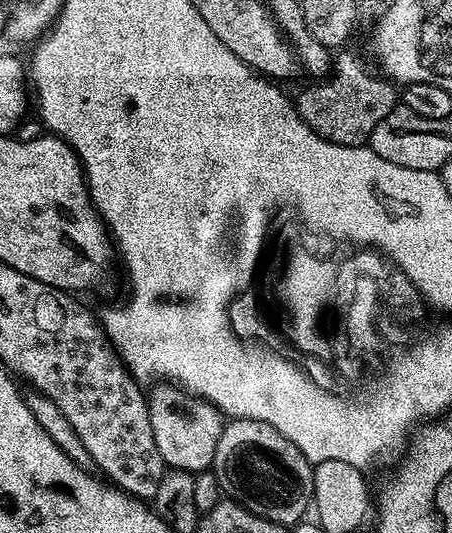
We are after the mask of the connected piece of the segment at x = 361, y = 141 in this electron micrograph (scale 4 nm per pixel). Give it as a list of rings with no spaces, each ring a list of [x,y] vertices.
[[[347,51],[334,54],[333,72],[325,83],[311,83],[315,85],[297,97],[297,108],[301,119],[305,119],[317,135],[342,145],[365,145],[371,140],[373,127],[397,108],[397,89],[386,76],[374,77],[359,62],[357,54],[343,52]]]

